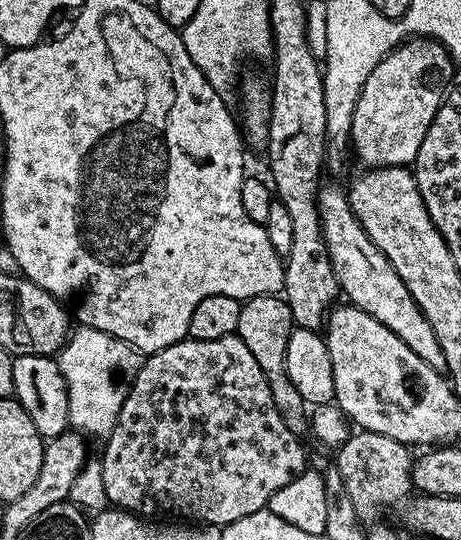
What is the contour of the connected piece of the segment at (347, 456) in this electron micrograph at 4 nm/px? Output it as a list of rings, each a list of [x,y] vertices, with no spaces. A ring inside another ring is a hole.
[[[361,430],[349,435],[342,446],[337,449],[338,473],[348,490],[348,498],[352,498],[359,513],[367,517],[368,515],[374,516],[381,508],[390,508],[398,503],[401,505],[411,495],[412,455],[410,456],[410,452],[411,449],[405,444],[396,442],[396,438],[384,438],[384,434]]]

